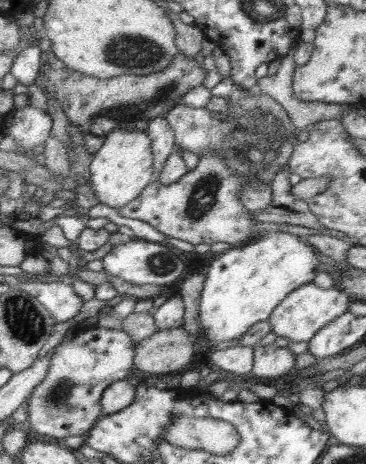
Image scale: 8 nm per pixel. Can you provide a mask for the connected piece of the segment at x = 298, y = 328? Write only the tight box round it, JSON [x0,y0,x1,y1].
[269,282,350,343]

